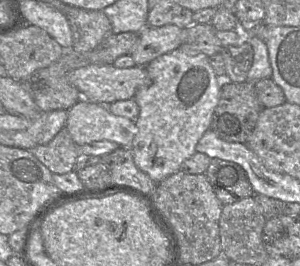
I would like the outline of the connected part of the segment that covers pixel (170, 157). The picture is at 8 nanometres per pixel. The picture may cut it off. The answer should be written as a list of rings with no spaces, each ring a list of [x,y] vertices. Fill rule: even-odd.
[[[175,49],[145,66],[151,84],[141,87],[134,96],[139,115],[135,120],[137,134],[130,148],[135,165],[156,183],[180,171],[184,161],[196,152],[200,138],[210,128],[222,79],[214,73],[208,57]]]

